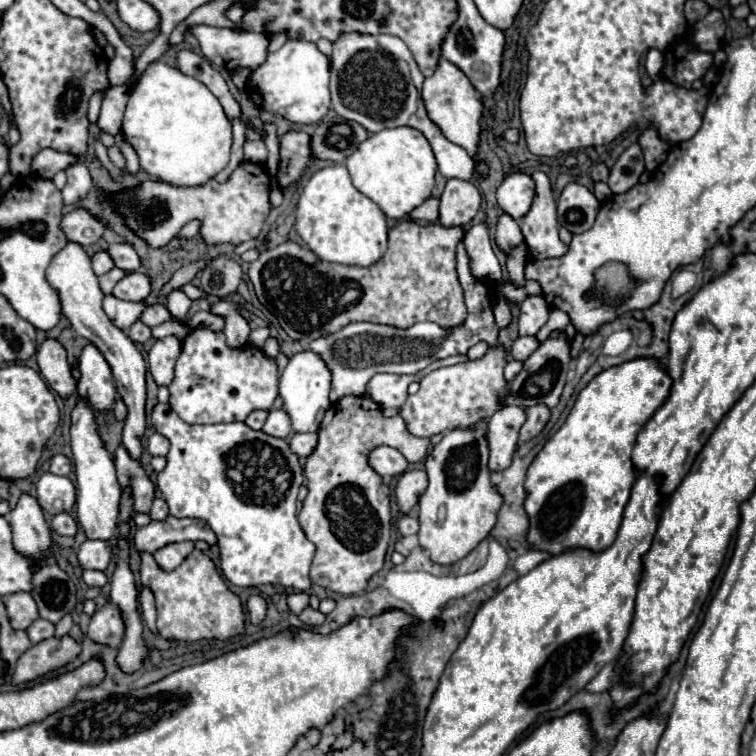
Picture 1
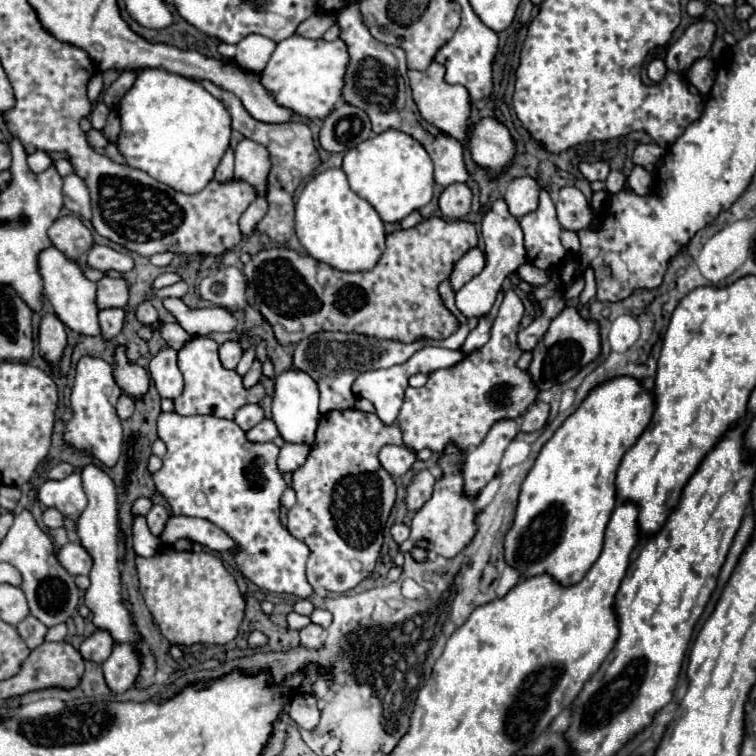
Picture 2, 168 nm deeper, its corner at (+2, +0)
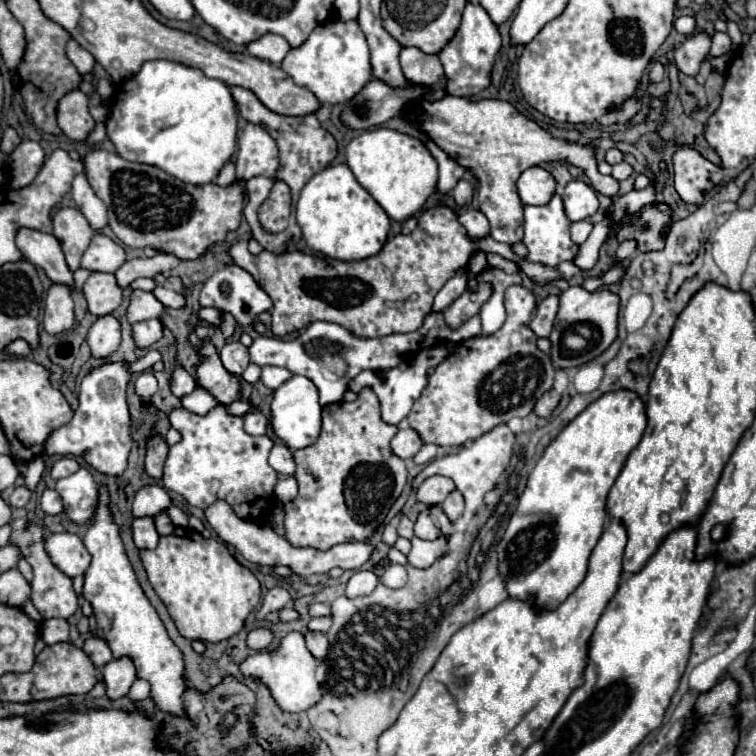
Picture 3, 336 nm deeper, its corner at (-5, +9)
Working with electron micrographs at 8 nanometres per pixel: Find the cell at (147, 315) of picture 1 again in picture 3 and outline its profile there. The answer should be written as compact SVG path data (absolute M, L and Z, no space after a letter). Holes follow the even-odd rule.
M132 291L132 299L130 299L130 307L128 307L128 321L130 323L160 317L162 311L164 311L164 305L154 297L154 293Z

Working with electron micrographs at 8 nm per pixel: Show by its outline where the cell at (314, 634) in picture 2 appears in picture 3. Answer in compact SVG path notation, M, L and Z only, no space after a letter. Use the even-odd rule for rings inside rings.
M308 631L306 635L306 647L310 649L310 653L316 657L316 659L324 659L326 653L328 653L328 639L324 633L320 631Z

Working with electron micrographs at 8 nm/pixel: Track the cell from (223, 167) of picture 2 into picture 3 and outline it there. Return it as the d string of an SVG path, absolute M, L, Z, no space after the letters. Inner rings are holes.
M226 163L224 167L222 167L222 171L220 171L220 175L218 175L218 179L216 179L216 183L218 185L222 185L222 187L226 187L226 185L230 185L230 183L234 183L236 181L236 173L234 173L234 163Z

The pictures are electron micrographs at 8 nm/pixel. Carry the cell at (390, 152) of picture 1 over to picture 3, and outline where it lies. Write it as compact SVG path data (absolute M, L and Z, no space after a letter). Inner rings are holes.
M394 129L364 131L346 147L346 161L358 183L382 205L394 221L404 221L420 213L426 199L436 191L438 163L428 147L406 133Z

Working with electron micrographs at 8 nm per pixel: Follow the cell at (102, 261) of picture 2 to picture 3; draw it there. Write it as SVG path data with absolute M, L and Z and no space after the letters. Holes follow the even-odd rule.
M96 233L90 247L82 255L82 267L90 271L114 273L126 261L126 251L122 245L114 243L110 237Z

